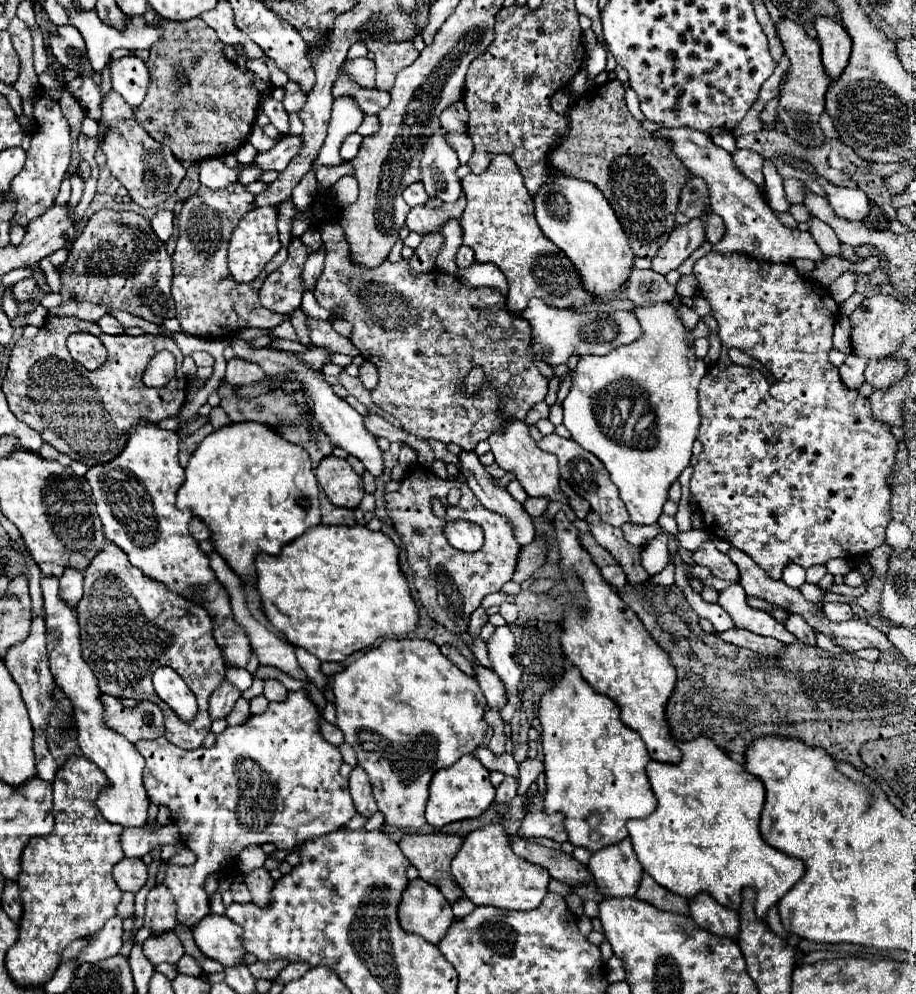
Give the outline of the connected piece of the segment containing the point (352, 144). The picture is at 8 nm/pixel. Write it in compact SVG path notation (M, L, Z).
M350 134L350 138L346 138L340 146L340 156L342 160L354 160L358 150L360 150L360 144L362 144L362 136L360 134Z

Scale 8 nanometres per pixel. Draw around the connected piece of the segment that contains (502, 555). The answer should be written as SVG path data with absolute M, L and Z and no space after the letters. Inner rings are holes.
M420 466L410 468L408 476L400 482L398 492L386 494L386 510L408 550L408 562L414 570L414 584L428 616L442 624L450 634L464 634L468 630L472 612L482 604L484 596L498 592L508 580L512 580L520 546L514 540L508 522L502 516L498 518L496 512L486 510L466 484L456 480L440 480L430 470ZM450 488L462 490L458 506L450 506L446 502ZM432 498L438 498L446 506L444 518L434 516ZM448 520L470 520L482 526L486 534L482 550L474 554L454 550L442 534L442 528Z

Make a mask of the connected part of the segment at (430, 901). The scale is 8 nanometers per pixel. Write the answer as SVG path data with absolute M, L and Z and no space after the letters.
M416 878L408 882L400 902L398 902L398 922L408 934L418 934L430 944L438 944L454 914L440 890L434 890L432 884Z

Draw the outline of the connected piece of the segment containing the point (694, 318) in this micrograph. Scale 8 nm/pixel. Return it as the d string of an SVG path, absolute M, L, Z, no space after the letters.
M677 296L673 301L678 306L678 313L680 314L684 326L690 330L693 329L699 322L700 316L698 316L692 309L685 306L681 302L680 297Z

